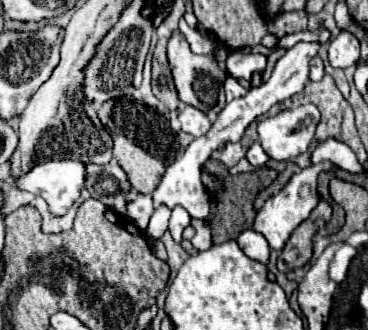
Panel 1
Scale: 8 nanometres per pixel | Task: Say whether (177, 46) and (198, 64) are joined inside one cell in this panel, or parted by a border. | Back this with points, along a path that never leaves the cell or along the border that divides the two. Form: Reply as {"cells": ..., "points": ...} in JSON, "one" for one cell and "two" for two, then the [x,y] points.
{"cells":"one","points":[[186,58]]}

